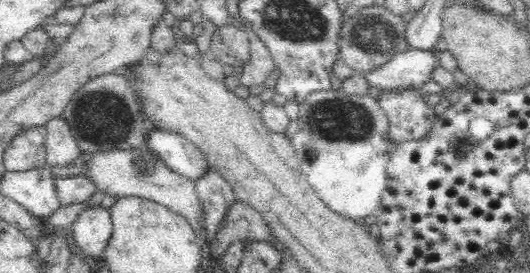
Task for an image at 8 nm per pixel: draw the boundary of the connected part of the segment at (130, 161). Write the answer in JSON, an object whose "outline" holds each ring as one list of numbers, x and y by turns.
{"outline":[[147,145,141,146,139,149,129,149,127,151,120,152,109,152,109,153,99,153,95,156,86,156,84,154,83,159,87,159,90,169,87,172,87,176,96,180,101,191,106,191,109,195,121,196,135,196,140,198,145,198,148,200,157,201,161,205,167,206,171,211,175,213,180,213,185,216,195,231,198,229,198,207,195,199,194,187,195,185,185,178,178,175,176,171,169,169,165,162]]}

